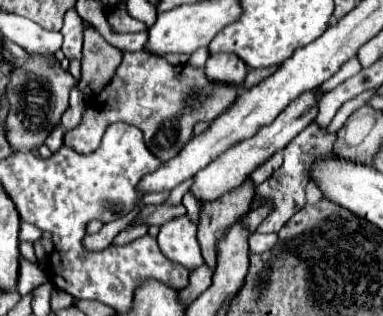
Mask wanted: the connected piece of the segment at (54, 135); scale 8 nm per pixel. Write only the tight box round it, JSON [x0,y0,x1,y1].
[45,126,63,152]

